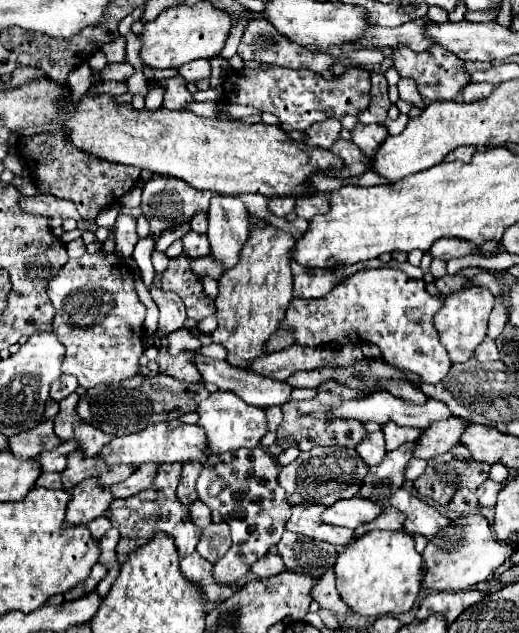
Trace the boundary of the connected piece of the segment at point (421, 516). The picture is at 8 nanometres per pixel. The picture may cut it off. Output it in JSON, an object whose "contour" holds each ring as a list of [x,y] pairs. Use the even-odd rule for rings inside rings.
{"contour":[[[400,488],[392,498],[388,500],[394,508],[402,510],[406,514],[406,530],[408,534],[424,534],[428,540],[434,540],[440,530],[444,530],[452,520],[442,516],[436,508],[428,506],[426,502],[414,498],[408,490]]]}

